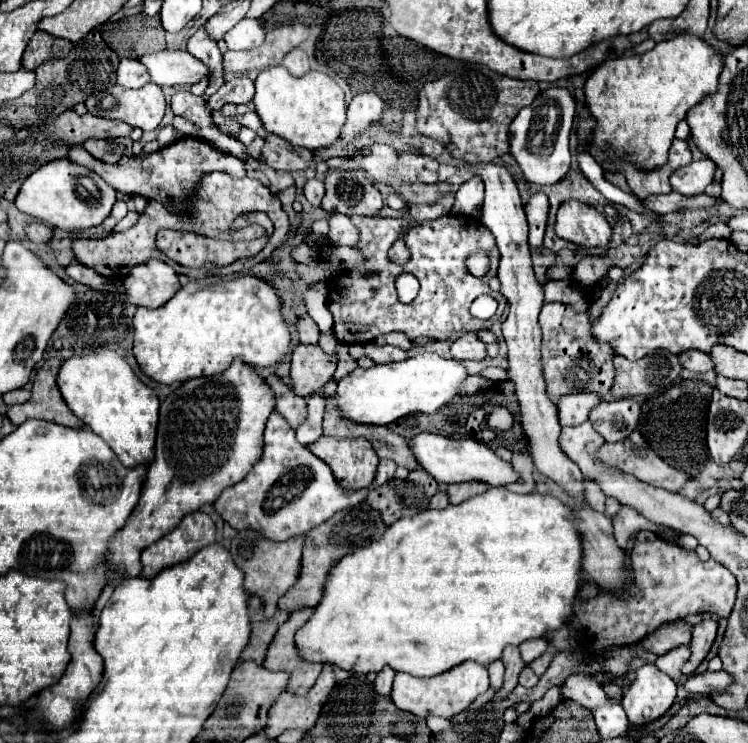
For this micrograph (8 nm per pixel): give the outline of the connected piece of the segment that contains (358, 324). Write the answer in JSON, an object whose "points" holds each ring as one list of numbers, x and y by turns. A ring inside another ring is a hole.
{"points":[[448,214,430,222,422,222,406,234,404,240,406,248,410,250,410,260,400,266,398,272,412,272,420,282,420,292,410,304,402,304,398,300,394,288,394,266,398,264,388,258,388,250,396,242,400,228,406,226,406,218,396,220,352,216,350,220,360,230,360,242,356,248,364,254,366,264,354,270,340,270,332,280,328,280,328,310,334,316,334,334,340,342,366,344,388,332,404,332,410,340,420,336,448,340,460,332,480,332,500,320,506,300,500,292,492,292,488,286,488,280,496,276,500,254,492,234,476,218],[478,250,484,250,488,258,492,258,492,268,484,274,484,278,474,278,466,268,468,256],[368,272,374,272,374,276,368,276],[480,294,490,294,498,302,498,312,492,320,478,320,470,314,470,304]]}

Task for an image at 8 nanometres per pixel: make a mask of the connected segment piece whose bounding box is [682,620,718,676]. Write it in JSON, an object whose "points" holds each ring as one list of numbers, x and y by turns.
{"points":[[702,620,702,622,698,622,694,626,692,642,690,642,692,656,690,656,690,660,682,668,684,676,690,676,702,664,702,660,706,658,706,654,710,652,712,644,714,644,716,632,718,632,718,622,714,622,714,620]]}

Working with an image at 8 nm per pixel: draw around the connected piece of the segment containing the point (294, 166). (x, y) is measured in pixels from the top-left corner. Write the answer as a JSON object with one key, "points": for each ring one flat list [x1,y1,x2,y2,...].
{"points":[[270,134,262,150,262,160,266,160,274,170,296,172,296,170,306,170,310,164,314,164,316,152,308,148,292,148,292,144,280,140,280,136]]}

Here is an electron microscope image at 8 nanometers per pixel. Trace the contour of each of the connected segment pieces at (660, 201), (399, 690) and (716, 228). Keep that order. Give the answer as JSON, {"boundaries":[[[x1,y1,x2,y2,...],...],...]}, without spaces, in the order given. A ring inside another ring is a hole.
{"boundaries":[[[670,192,670,194,656,194,656,196,648,196,644,200,640,200,640,204,652,212,658,214,668,214,668,212,676,212,682,208,700,208,700,206,712,206,718,204,720,198,710,198,706,194,694,196,694,198,684,198,678,192]],[[464,662,458,664,456,668,450,668,448,672,442,672,432,678,416,678,412,674,398,672,394,678,394,688,392,688,392,700,402,712,410,712,414,716,426,718,430,714,450,718,464,708,468,708,480,694,484,694,490,688,488,684,488,670,486,666,478,662]],[[724,222,710,224,706,228,706,238,730,238,730,234,732,234,732,230]]]}

